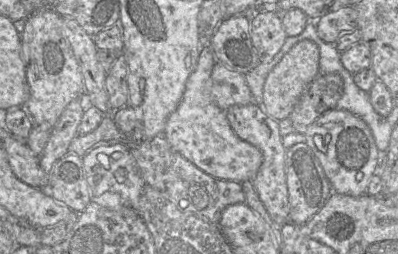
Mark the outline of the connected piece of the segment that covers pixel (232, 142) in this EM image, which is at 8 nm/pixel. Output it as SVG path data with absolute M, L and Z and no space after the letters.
M211 45L202 47L196 69L186 82L181 102L166 121L163 136L175 151L205 173L217 179L239 183L252 181L263 156L257 147L241 140L234 133L225 111L215 103L211 92L211 75L216 62Z

